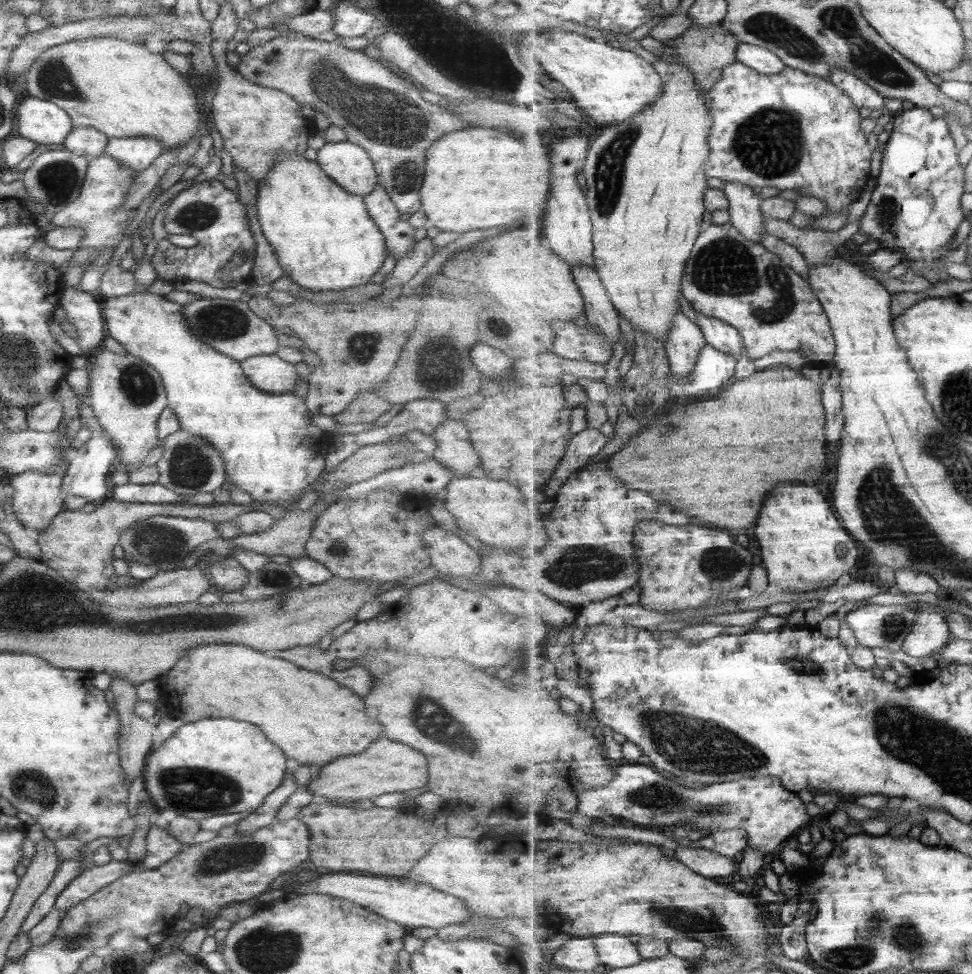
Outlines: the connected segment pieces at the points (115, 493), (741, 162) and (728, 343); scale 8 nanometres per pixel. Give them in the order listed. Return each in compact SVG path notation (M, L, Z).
M121 484L112 486L112 500L119 502L131 502L139 504L176 504L183 503L183 496L155 484Z
M734 62L732 65L724 67L724 73L720 81L713 86L706 98L712 111L713 126L709 129L709 148L712 150L704 169L711 178L719 178L724 184L727 182L740 182L747 186L759 186L759 188L778 188L779 190L797 190L802 196L814 196L826 203L827 212L840 212L847 208L851 209L852 204L861 196L864 186L872 174L872 154L874 149L867 142L867 134L861 128L863 116L859 114L859 107L847 95L845 90L841 90L831 78L823 78L807 74L805 71L787 67L779 74L761 74L753 67L747 66L743 62Z
M698 312L697 324L704 331L706 342L715 346L717 350L723 350L732 354L737 360L743 354L744 338L734 326L707 314Z

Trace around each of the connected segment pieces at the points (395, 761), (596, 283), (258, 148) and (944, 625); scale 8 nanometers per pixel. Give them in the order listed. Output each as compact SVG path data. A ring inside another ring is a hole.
M381 736L370 742L359 754L335 758L333 762L322 766L305 788L309 789L310 793L325 798L325 801L329 798L341 798L348 800L349 804L354 800L372 799L379 794L402 793L426 784L427 761L420 752Z
M578 264L574 266L573 274L578 284L580 299L586 302L588 322L594 324L608 338L608 342L615 346L621 338L620 314L596 267Z
M224 1L219 6L212 22L210 30L215 39L210 45L210 52L217 71L215 94L211 98L212 125L221 136L222 149L229 154L232 166L242 170L257 184L268 174L270 166L274 165L275 155L282 152L303 155L307 148L305 143L315 131L313 122L303 117L299 105L287 94L249 82L236 69L227 66L227 41L238 29L229 3Z
M920 611L902 650L914 658L939 656L941 650L953 639L947 619L937 613Z

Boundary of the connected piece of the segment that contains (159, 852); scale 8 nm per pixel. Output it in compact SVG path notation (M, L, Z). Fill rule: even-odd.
M151 825L145 836L145 854L138 867L155 868L176 855L180 848L180 842L169 836L165 829Z

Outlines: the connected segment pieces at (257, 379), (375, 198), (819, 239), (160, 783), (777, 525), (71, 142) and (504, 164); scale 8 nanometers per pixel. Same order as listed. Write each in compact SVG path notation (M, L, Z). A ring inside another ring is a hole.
M275 354L245 358L239 364L248 381L258 390L269 394L292 392L298 380L294 365Z
M377 184L362 199L367 214L373 219L375 226L382 234L386 253L392 255L395 260L407 255L418 238L415 238L415 230L409 226L408 222L399 220L399 211L391 202L386 190Z
M762 216L767 232L796 246L812 266L836 258L839 246L847 245L853 234L860 230L860 220L847 223L838 231L825 231L809 227L799 227L788 220Z
M203 718L177 727L160 746L144 759L141 774L144 793L157 808L173 809L177 815L201 820L215 814L249 814L273 792L284 777L285 756L279 748L263 738L249 722L229 718ZM207 764L215 764L217 772L207 772Z
M797 482L781 484L773 496L765 502L761 510L761 518L755 526L757 540L761 542L761 564L768 571L768 582L771 589L783 592L813 592L823 591L835 584L841 576L849 575L853 566L859 562L859 544L857 539L841 525L841 520L833 512L827 496L823 496L813 486L803 486Z
M73 126L63 139L63 148L71 154L95 158L104 154L107 137L93 128Z
M468 126L463 130L454 130L451 134L445 134L433 142L429 147L428 153L425 154L424 177L420 184L420 211L425 215L427 226L435 227L439 231L452 232L455 234L463 234L467 230L487 230L487 228L513 228L517 224L519 218L523 216L543 216L545 208L547 208L547 200L552 192L552 162L548 155L548 148L545 143L539 141L537 137L532 139L517 139L513 134L499 134L495 128L471 127ZM531 142L535 144L535 148L525 148L523 144Z

